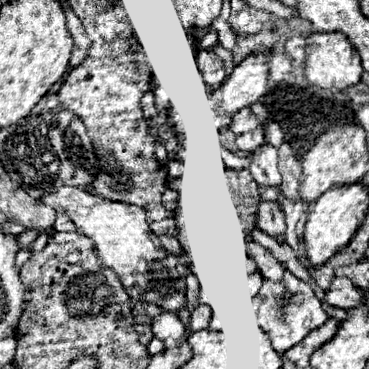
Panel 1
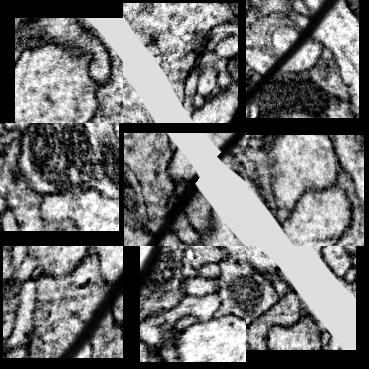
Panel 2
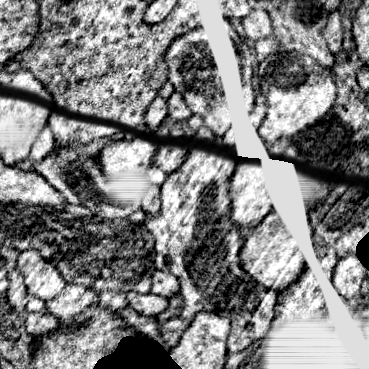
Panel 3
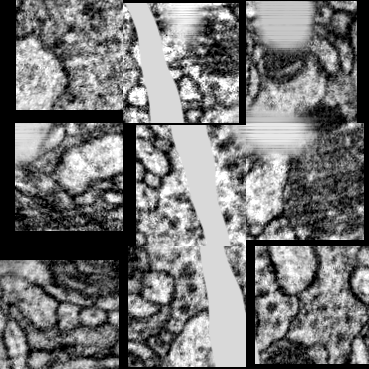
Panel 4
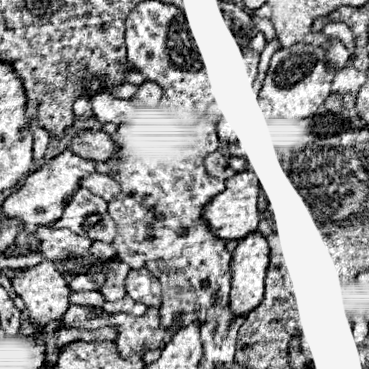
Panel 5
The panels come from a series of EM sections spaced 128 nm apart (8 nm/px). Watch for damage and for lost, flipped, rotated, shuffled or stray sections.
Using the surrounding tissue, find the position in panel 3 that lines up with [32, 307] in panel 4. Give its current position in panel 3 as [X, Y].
[41, 289]

